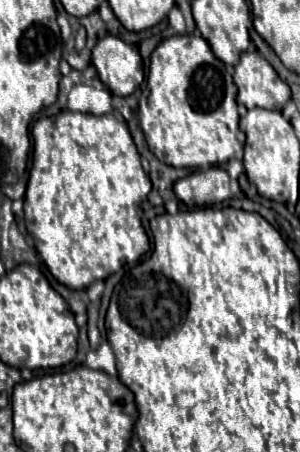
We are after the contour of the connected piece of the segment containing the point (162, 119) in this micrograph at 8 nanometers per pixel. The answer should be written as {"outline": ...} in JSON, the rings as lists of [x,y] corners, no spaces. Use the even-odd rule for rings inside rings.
{"outline":[[[176,34],[162,40],[152,52],[146,82],[150,93],[140,97],[137,116],[148,148],[160,162],[176,168],[210,168],[214,164],[224,164],[230,158],[242,160],[246,136],[238,126],[236,84],[226,70],[226,64],[214,56],[210,44],[202,36]]]}

